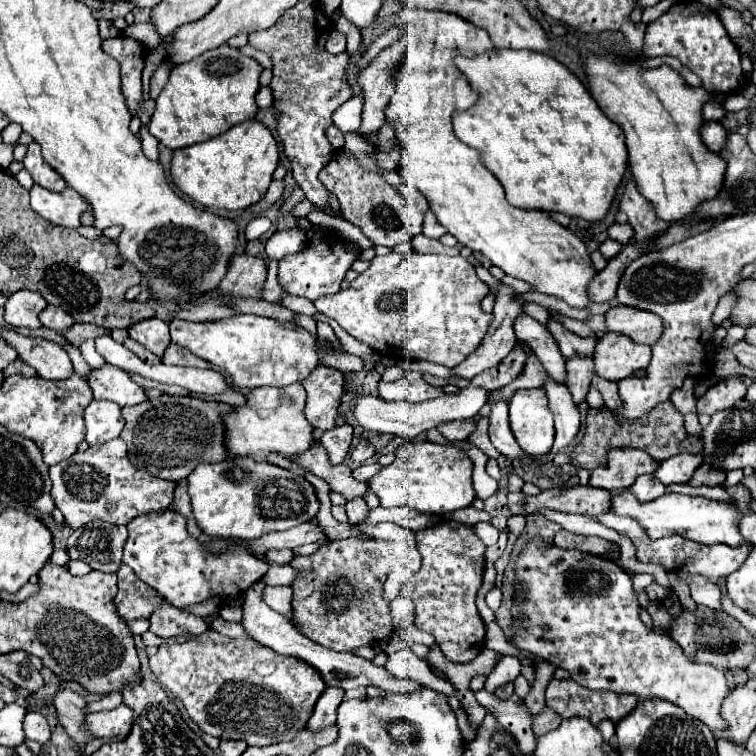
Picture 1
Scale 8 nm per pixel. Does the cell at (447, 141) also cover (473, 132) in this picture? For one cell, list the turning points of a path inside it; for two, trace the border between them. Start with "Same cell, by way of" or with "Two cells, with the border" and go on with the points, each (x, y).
Two cells, with the border (476, 93), (477, 101), (468, 111), (455, 112), (453, 128), (454, 133), (468, 147), (481, 151), (481, 160), (489, 169)

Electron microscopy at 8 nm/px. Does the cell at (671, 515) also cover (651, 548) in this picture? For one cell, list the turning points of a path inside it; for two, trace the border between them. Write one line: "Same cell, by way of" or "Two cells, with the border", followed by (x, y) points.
Two cells, with the border (636, 521), (641, 522), (641, 526), (645, 526), (649, 536), (654, 539), (669, 537), (670, 535), (682, 535), (682, 537), (689, 539)

